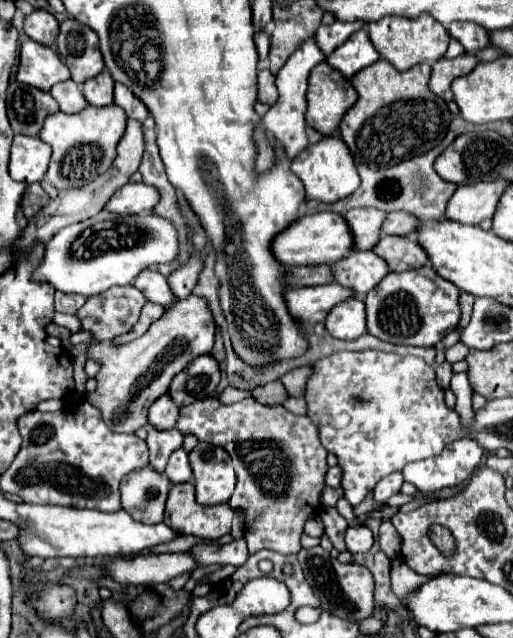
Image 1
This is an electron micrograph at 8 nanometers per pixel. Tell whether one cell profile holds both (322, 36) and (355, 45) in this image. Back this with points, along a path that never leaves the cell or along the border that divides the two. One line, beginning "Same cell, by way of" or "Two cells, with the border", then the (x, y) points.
Two cells, with the border (326, 58), (355, 31), (365, 27)

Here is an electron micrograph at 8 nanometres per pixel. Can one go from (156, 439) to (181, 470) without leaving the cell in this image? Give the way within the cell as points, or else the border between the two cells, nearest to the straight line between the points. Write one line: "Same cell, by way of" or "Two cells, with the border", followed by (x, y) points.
Two cells, with the border (165, 472), (171, 453), (173, 453), (173, 451), (176, 451), (177, 449), (183, 448)

